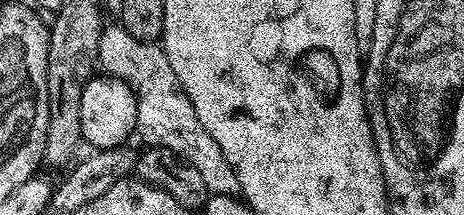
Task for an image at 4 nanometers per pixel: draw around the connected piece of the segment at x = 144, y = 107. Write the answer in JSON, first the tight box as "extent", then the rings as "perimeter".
{"extent":[98,22,239,196],"perimeter":[[[118,22],[108,23],[100,36],[98,67],[108,76],[116,76],[118,80],[125,81],[135,89],[137,98],[137,132],[143,135],[143,144],[147,146],[158,146],[173,150],[189,166],[193,166],[200,172],[201,178],[205,182],[208,193],[213,196],[239,196],[239,183],[235,167],[221,154],[221,146],[209,138],[205,126],[197,118],[189,98],[183,93],[183,88],[179,85],[177,74],[173,74],[173,66],[169,66],[169,58],[163,53],[162,47],[158,43],[150,40],[138,40],[133,38],[123,29],[123,25]]]}

